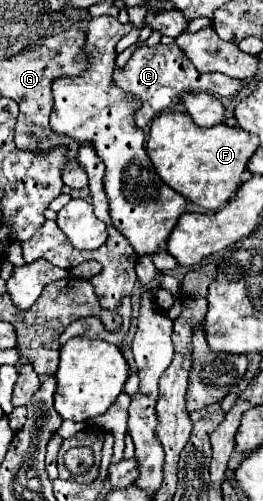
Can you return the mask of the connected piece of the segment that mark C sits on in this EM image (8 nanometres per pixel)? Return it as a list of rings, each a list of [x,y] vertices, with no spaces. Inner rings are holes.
[[[159,43],[155,47],[135,49],[135,53],[127,61],[127,65],[115,69],[113,83],[141,99],[141,107],[133,115],[137,127],[141,127],[141,129],[147,127],[165,109],[175,107],[181,101],[181,93],[209,91],[211,95],[217,95],[217,97],[233,97],[245,87],[243,81],[225,77],[221,73],[197,73],[197,69],[189,61],[189,57],[185,57],[185,53],[181,53],[181,49],[177,49],[177,43],[171,43],[171,45]]]

